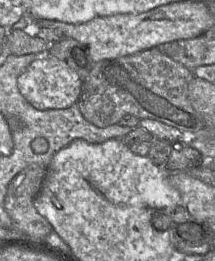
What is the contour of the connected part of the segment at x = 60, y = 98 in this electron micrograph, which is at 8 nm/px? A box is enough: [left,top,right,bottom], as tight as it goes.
[17,55,83,109]

